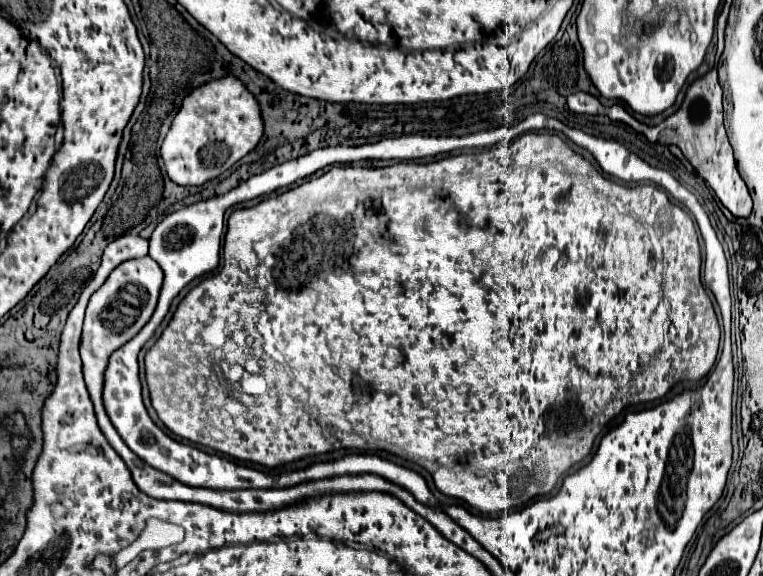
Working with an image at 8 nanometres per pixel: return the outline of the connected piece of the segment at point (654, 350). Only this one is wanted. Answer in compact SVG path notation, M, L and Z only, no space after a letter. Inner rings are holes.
M526 132L526 134L522 134L522 136L520 136L520 138L516 138L516 140L514 140L514 142L512 142L512 144L506 144L506 146L494 146L494 148L490 148L490 150L484 150L484 152L476 152L476 154L458 154L458 156L448 156L448 158L442 158L442 160L434 160L434 162L422 162L422 164L412 164L412 162L400 162L400 164L394 164L394 166L386 166L386 168L356 168L356 166L334 166L334 168L330 168L330 170L328 170L328 172L326 172L326 174L322 174L322 176L320 176L320 178L312 178L312 180L308 180L308 182L304 182L304 184L300 184L300 186L296 186L296 188L292 188L292 190L288 190L288 192L284 192L284 194L282 194L282 196L278 196L278 198L268 198L268 200L264 200L264 202L260 202L260 204L258 204L258 206L252 206L252 208L242 208L242 210L234 210L234 212L232 212L232 216L230 216L230 218L228 218L228 230L226 230L226 236L224 236L224 266L222 266L222 270L220 270L220 272L218 272L218 274L214 274L214 276L210 276L210 278L206 278L206 280L202 280L202 282L200 282L200 284L198 284L198 286L194 286L194 288L192 288L192 290L190 290L190 292L188 292L188 294L186 294L186 296L184 296L184 300L182 300L182 302L180 302L180 304L178 304L178 308L176 308L176 312L174 312L174 316L172 316L172 318L170 318L170 322L168 322L168 326L166 326L166 328L164 328L164 332L162 332L162 334L160 334L160 338L158 338L158 340L156 340L156 344L154 344L154 346L152 346L152 348L150 348L150 350L148 350L148 352L146 352L146 358L144 358L144 362L146 362L146 382L148 382L148 388L150 388L150 398L152 398L152 406L154 406L154 410L156 410L156 414L158 414L158 418L160 418L160 420L162 420L162 424L164 424L164 426L166 426L166 428L168 428L168 430L170 430L170 432L174 432L174 434L178 434L178 436L182 436L182 438L186 438L186 440L190 440L190 442L194 442L194 444L200 444L200 446L208 446L208 448L212 448L212 450L216 450L216 452L224 452L224 454L228 454L228 456L232 456L232 458L238 458L238 460L248 460L248 462L256 462L256 464L262 464L262 466L266 466L266 468L274 468L274 466L280 466L280 464L286 464L286 462L292 462L292 460L298 460L298 458L306 458L306 456L316 456L316 454L326 454L326 452L332 452L332 450L340 450L340 448L356 448L356 450L384 450L384 452L390 452L390 454L396 454L396 456L400 456L400 458L404 458L404 460L410 460L410 462L414 462L414 464L418 464L418 466L422 466L422 468L424 468L424 470L428 470L428 472L430 472L430 474L432 474L432 478L434 478L434 484L436 484L436 488L438 488L438 490L440 490L440 492L442 492L442 494L446 494L446 496L452 496L452 498L460 498L460 500L464 500L464 502L468 502L468 504L470 504L470 506L472 506L472 508L476 508L476 510L478 510L478 512L482 512L482 514L492 514L492 512L506 512L506 510L514 510L514 508L520 508L520 506L524 506L524 504L526 504L526 502L528 502L528 500L532 500L532 498L536 498L536 496L542 496L542 494L548 494L548 492L550 492L550 490L552 490L552 488L554 488L554 486L556 486L556 482L558 482L558 478L560 478L560 476L562 476L562 474L564 474L564 472L566 472L566 470L568 470L568 468L570 468L570 466L574 466L574 464L576 464L576 462L580 462L580 460L582 460L582 458L584 458L584 456L588 456L588 454L590 454L590 450L592 450L592 446L594 446L594 440L596 440L596 436L598 436L598 434L600 434L600 432L602 432L602 428L604 428L604 426L606 426L606 424L608 424L608 422L610 422L610 420L612 420L612 418L616 418L616 416L618 416L618 414L620 414L620 412L622 412L622 410L624 410L624 408L626 408L626 406L630 406L630 404L638 404L638 402L652 402L652 400L660 400L660 398L664 398L664 396L666 396L666 394L668 394L668 392L670 392L670 388L672 388L672 386L674 386L674 384L676 384L676 382L682 382L682 380L700 380L700 378L702 378L702 376L706 376L706 374L708 374L708 370L710 370L710 368L712 368L712 366L714 366L714 362L716 362L716 354L718 354L718 340L720 340L720 337L721 337L721 330L720 330L720 326L718 326L718 320L716 320L716 312L714 312L714 308L712 308L712 300L710 300L710 298L708 298L708 294L706 294L706 290L704 290L704 286L702 286L702 280L700 280L700 266L702 266L702 254L700 254L700 244L698 244L698 234L697 234L697 230L696 230L696 228L694 228L694 220L693 220L693 219L692 219L692 218L690 218L690 214L688 214L688 212L686 212L686 210L682 210L682 208L680 208L680 206L676 206L676 204L672 204L672 202L670 202L670 200L668 200L668 196L666 196L666 192L664 192L664 190L660 190L660 188L656 188L656 186L650 186L650 184L640 184L640 186L634 186L634 188L628 188L628 186L622 186L622 184L616 184L616 182L612 182L612 180L608 180L608 178L604 178L604 176L602 176L602 174L600 174L600 172L598 172L598 170L596 170L596 168L594 168L594 166L592 166L592 164L590 164L590 162L588 162L588 160L586 160L586 158L582 158L582 156L580 156L580 154L576 154L576 152L574 152L574 150L572 150L572 148L570 148L570 146L568 146L568 144L566 144L566 142L564 142L564 140L562 140L562 138L560 138L560 136L558 136L558 134L552 134L552 132ZM234 312L236 312L236 314L239 314L239 320L238 320L238 322L237 322L237 323L235 323L235 324L232 324L232 323L230 323L230 322L228 322L228 316L230 316L230 314L234 314ZM202 326L206 326L206 328L204 328L204 330L202 330L202 336L204 336L204 340L206 340L206 342L210 342L210 344L214 344L214 346L222 346L222 348L220 348L220 352L222 352L222 356L220 356L220 358L222 358L222 360L216 360L216 356L214 356L214 354L216 354L216 350L212 350L212 352L210 352L210 350L206 350L206 356L202 356L202 354L198 354L198 346L196 346L196 344L198 344L198 342L200 342L200 338L198 338L198 330L200 330L200 328L202 328ZM247 337L253 337L253 338L254 338L254 339L255 339L255 340L258 340L258 350L254 350L254 354L256 354L256 352L258 352L258 361L257 361L257 360L256 360L256 359L255 359L255 358L254 358L254 357L253 357L253 356L252 356L252 353L253 353L253 348L252 348L252 347L250 347L250 346L249 346L249 345L248 345L248 343L247 343L247 342L248 342L248 341L247 341L247 340L248 340L248 338L247 338ZM244 372L248 372L248 374L260 374L260 373L262 373L262 376L264 376L264 375L263 375L263 374L271 374L271 376L269 376L269 375L267 375L267 376L266 376L266 377L265 377L265 376L264 376L264 380L266 380L266 392L264 392L264 394L260 394L260 396L252 396L252 395L251 395L251 394L246 394L246 392L244 392L244 390L242 390L242 386L240 386L240 378L242 378L242 376L244 376ZM292 380L294 380L294 382L298 382L298 384L300 384L300 388L298 388L298 390L294 390L294 394L292 394ZM300 390L304 390L304 392L306 392L306 394L308 394L308 398L306 398L306 400L302 400L302 398L300 398Z

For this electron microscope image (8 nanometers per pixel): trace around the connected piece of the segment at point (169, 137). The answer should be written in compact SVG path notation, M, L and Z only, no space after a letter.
M228 74L226 78L200 84L186 92L160 146L160 156L172 182L180 186L202 186L254 150L262 132L264 122L258 100L242 86L242 82L238 82L238 78Z

